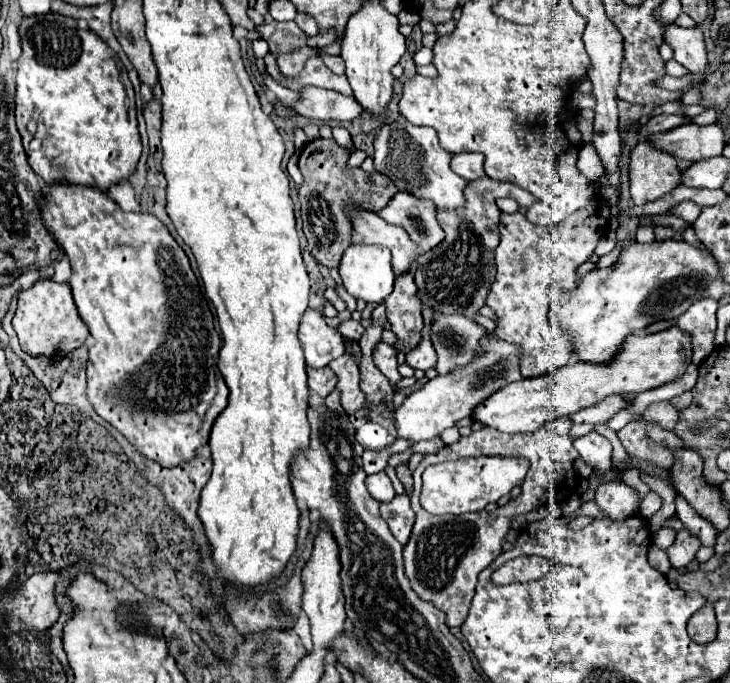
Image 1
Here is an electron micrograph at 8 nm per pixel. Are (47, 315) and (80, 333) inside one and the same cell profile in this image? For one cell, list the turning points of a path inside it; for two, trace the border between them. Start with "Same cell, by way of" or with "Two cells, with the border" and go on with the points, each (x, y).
Same cell, by way of (64, 330)

